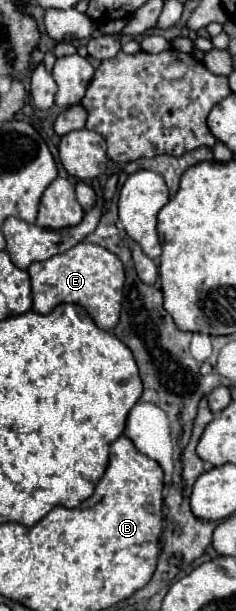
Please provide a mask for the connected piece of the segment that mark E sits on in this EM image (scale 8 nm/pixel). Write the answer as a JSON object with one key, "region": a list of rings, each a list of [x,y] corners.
{"region":[[[79,242],[77,246],[73,246],[63,254],[57,254],[43,262],[33,262],[27,268],[27,272],[31,276],[35,312],[49,314],[57,304],[73,302],[83,306],[99,328],[113,330],[117,326],[119,312],[121,312],[125,272],[123,272],[121,260],[107,248],[91,242]]]}

